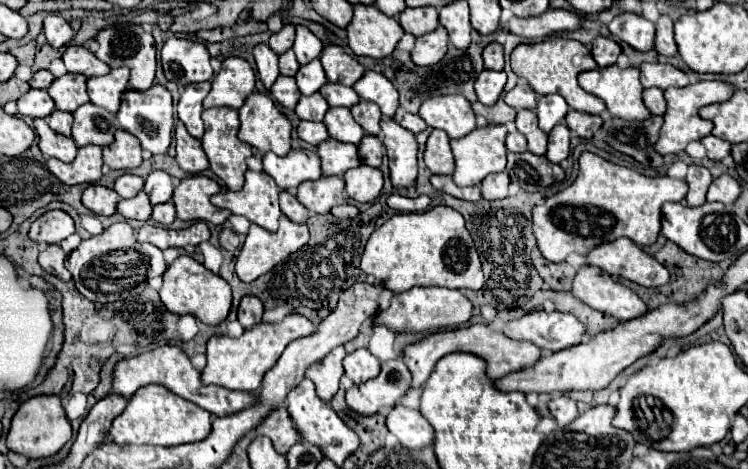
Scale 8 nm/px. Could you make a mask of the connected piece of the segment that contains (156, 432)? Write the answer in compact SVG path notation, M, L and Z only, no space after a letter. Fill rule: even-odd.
M143 386L125 408L123 414L119 414L109 434L117 444L151 444L151 446L179 446L189 442L199 442L207 438L211 432L211 414L199 406L193 406L193 402L173 394L165 386Z

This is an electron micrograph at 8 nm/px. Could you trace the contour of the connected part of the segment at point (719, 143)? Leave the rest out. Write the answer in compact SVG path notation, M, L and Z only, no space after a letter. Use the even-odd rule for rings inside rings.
M705 136L701 140L701 144L705 146L709 160L723 160L731 152L731 144L721 140L721 138L717 138L717 136Z

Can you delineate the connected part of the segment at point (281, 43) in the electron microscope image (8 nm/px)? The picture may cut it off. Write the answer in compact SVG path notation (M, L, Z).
M287 24L277 34L273 34L269 38L269 46L271 46L271 50L275 54L283 54L283 52L287 52L293 46L293 40L295 40L295 26Z

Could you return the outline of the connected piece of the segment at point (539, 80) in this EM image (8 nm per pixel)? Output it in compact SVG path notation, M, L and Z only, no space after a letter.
M549 38L539 44L519 44L511 52L511 68L517 76L525 78L537 94L561 94L567 100L567 104L579 112L587 112L587 114L603 114L605 112L605 104L601 102L601 98L587 94L577 84L579 72L597 68L591 52L581 42L569 40L569 38Z

